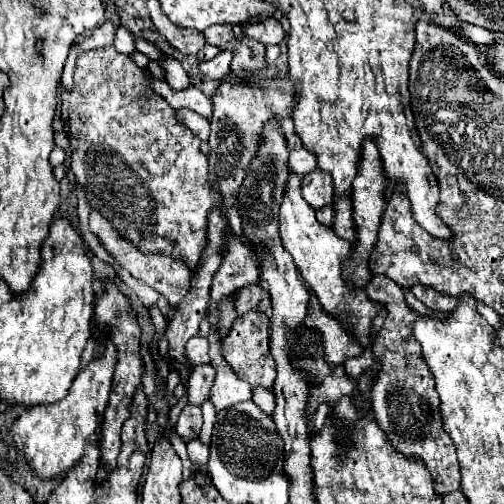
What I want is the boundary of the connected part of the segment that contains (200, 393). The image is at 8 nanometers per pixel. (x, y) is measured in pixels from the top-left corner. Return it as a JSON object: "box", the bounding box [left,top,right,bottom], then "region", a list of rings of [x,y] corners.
{"box":[187,364,215,406],"region":[[[211,364],[195,366],[187,380],[187,402],[193,406],[203,406],[209,398],[209,390],[215,380],[215,368]]]}

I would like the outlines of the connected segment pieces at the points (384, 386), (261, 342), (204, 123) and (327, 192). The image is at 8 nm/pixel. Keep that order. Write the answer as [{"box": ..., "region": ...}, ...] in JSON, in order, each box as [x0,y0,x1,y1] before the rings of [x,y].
[{"box":[365,276,461,496],"region":[[[373,276],[365,292],[373,302],[381,302],[389,312],[383,330],[379,332],[373,344],[373,354],[379,356],[381,362],[379,378],[371,384],[375,420],[379,428],[387,434],[387,440],[391,442],[395,452],[411,460],[421,460],[427,466],[427,470],[433,476],[435,494],[445,496],[449,492],[455,492],[461,488],[461,474],[453,442],[449,434],[443,430],[439,394],[435,392],[433,374],[427,362],[423,360],[417,338],[409,328],[419,318],[419,314],[407,306],[403,290],[387,276]]]},{"box":[221,310,275,388],"region":[[[249,310],[233,322],[231,332],[221,342],[221,354],[237,374],[237,378],[249,382],[253,388],[265,386],[271,388],[275,380],[275,360],[269,352],[269,318],[259,310]]]},{"box":[175,108,209,142],"region":[[[187,108],[175,110],[175,118],[179,124],[189,128],[197,138],[207,142],[207,138],[209,138],[209,120],[207,118],[203,118],[201,114],[197,114],[193,110],[187,110]]]},{"box":[303,168,333,210],"region":[[[315,168],[313,172],[303,176],[303,198],[307,204],[315,210],[321,206],[333,204],[333,180],[331,174],[325,174],[325,170]]]}]

